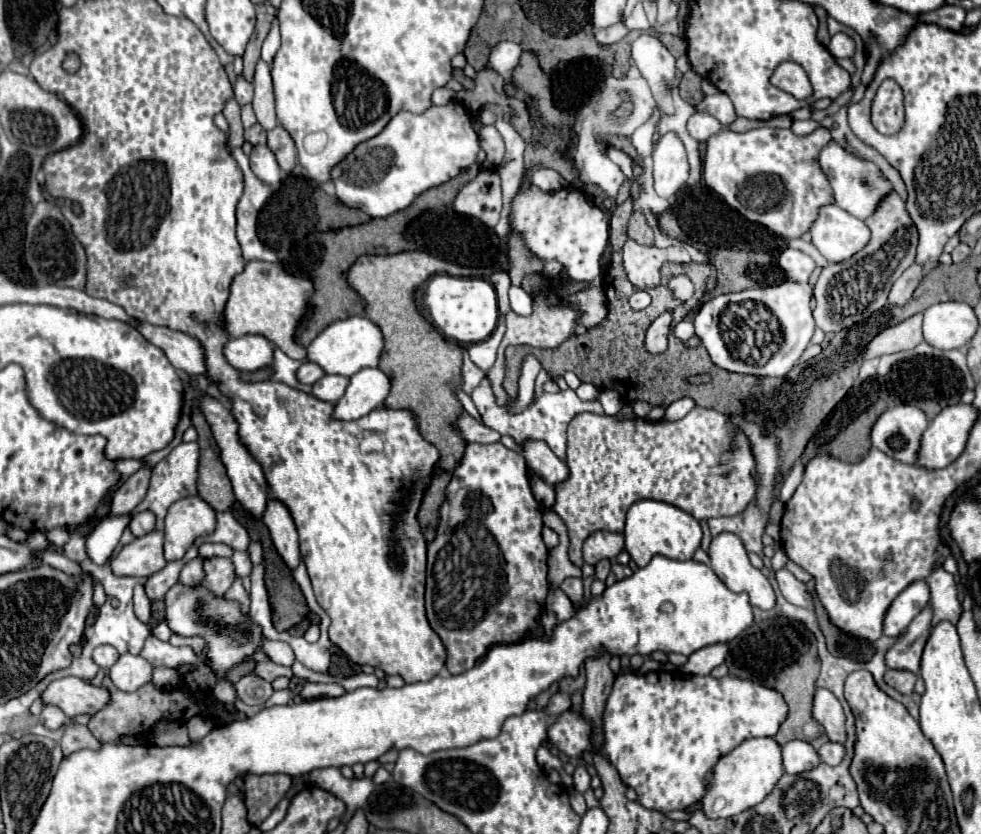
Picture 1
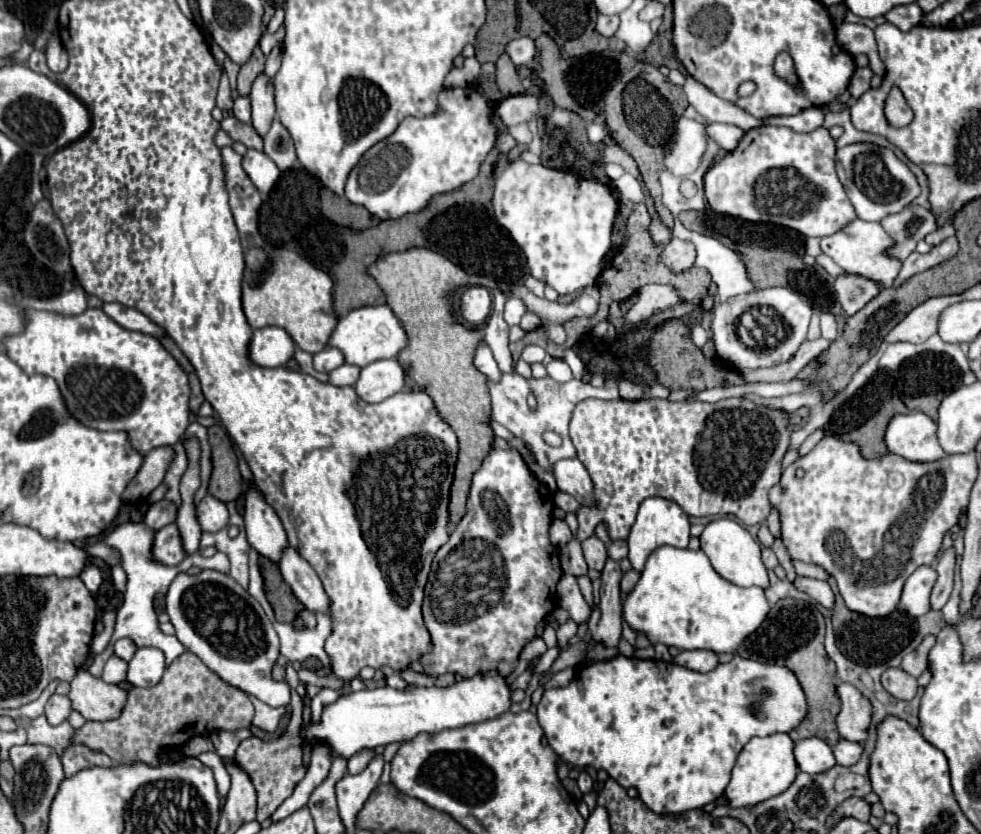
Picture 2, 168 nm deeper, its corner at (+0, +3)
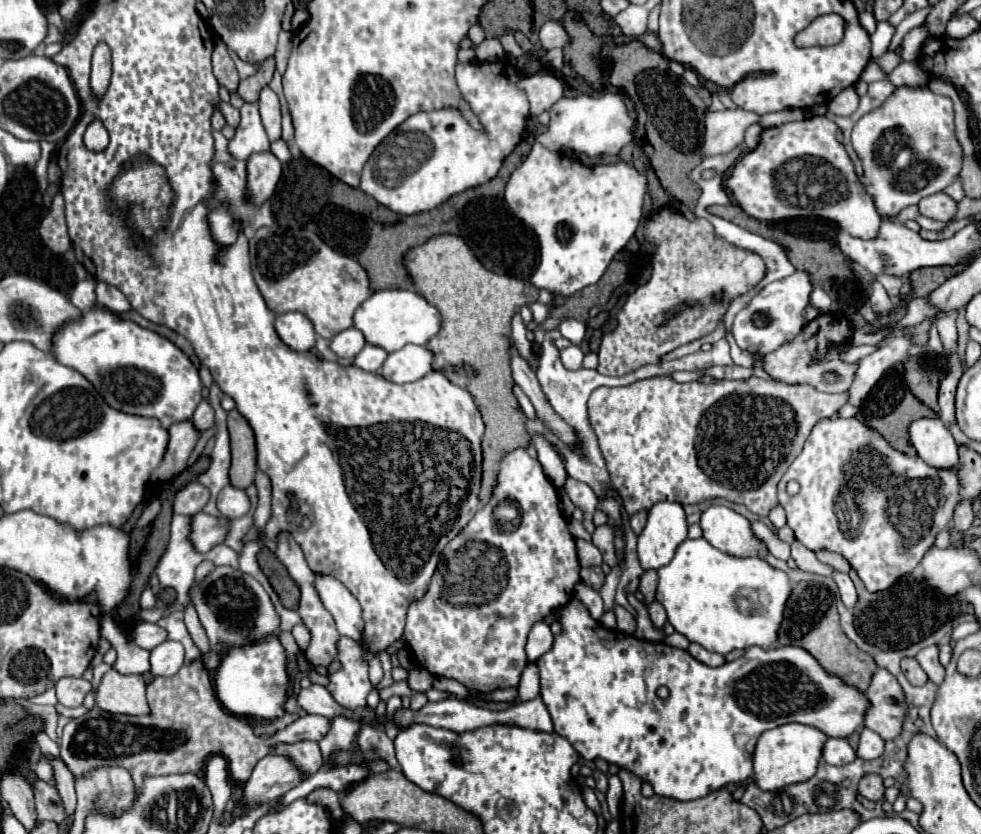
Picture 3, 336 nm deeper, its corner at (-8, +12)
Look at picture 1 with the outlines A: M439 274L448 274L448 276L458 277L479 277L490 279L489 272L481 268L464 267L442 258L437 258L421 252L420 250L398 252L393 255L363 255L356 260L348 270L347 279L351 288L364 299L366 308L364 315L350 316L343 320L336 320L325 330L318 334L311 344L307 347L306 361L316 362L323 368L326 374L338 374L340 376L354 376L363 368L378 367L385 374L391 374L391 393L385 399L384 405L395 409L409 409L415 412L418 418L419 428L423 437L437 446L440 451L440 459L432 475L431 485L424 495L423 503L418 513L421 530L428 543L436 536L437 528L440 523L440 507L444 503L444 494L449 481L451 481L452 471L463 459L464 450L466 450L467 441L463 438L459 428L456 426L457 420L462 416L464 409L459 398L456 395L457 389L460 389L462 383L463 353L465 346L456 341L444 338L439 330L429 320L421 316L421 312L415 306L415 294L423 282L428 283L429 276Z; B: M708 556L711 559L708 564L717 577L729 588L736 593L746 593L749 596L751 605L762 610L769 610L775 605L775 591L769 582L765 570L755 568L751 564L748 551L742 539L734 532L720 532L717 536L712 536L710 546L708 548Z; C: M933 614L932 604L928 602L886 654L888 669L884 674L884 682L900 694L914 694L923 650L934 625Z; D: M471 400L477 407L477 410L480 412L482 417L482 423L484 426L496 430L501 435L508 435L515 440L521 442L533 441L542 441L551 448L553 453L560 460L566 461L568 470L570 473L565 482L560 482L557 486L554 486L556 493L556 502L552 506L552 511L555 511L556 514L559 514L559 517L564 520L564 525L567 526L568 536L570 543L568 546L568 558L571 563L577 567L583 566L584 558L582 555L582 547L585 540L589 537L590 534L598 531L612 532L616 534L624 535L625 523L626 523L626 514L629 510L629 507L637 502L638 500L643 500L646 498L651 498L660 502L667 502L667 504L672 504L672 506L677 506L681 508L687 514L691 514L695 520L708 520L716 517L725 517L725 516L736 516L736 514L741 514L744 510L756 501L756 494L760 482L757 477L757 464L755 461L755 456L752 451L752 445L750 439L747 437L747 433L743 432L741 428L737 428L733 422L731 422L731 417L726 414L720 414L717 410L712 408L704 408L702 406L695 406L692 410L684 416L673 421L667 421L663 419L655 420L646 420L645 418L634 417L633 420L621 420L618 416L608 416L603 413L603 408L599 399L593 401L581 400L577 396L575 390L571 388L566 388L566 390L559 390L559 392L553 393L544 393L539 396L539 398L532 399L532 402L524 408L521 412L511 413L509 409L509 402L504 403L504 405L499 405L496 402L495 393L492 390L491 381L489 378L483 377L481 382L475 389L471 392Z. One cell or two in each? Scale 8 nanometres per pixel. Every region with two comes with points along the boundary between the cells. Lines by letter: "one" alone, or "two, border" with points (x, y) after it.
A: two, border (364, 315), (380, 329), (384, 339), (378, 366)
B: one
C: two, border (888, 669), (904, 669), (918, 675)
D: two, border (602, 413), (582, 411), (570, 420), (565, 433), (567, 438), (565, 447), (566, 460)

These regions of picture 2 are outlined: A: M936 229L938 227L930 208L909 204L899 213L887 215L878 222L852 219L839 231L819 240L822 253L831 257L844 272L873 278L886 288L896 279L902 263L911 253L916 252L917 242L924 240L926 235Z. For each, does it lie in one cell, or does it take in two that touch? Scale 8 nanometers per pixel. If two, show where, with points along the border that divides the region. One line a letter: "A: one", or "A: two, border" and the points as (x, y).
A: two, border (878, 221), (891, 240), (891, 245), (885, 253), (901, 263)

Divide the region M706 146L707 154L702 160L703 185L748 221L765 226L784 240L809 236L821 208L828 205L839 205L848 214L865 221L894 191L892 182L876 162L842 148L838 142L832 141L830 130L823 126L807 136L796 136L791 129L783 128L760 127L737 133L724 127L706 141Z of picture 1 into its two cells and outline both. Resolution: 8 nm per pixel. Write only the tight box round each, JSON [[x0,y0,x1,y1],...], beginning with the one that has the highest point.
[[702,126,836,239],[818,142,894,221]]

